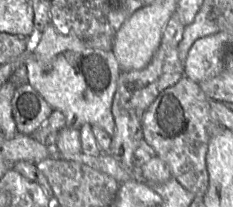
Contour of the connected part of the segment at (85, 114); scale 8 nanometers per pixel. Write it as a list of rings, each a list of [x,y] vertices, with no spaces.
[[[49,23],[29,40],[29,51],[23,65],[28,74],[28,84],[35,88],[53,109],[60,110],[66,118],[66,126],[80,129],[85,123],[100,125],[112,138],[115,120],[112,102],[122,71],[112,51],[94,49],[77,36],[62,34]]]

